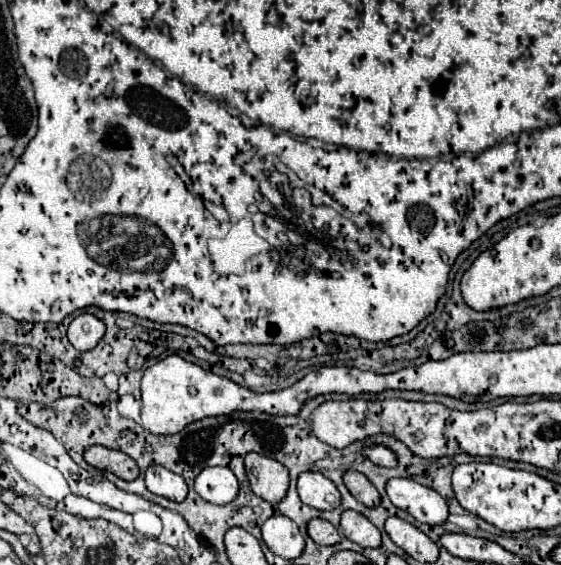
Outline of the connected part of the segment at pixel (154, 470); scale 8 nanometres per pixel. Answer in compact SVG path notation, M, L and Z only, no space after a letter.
M150 466L146 470L146 488L154 494L182 502L188 494L188 486L182 476L166 470L164 466Z

